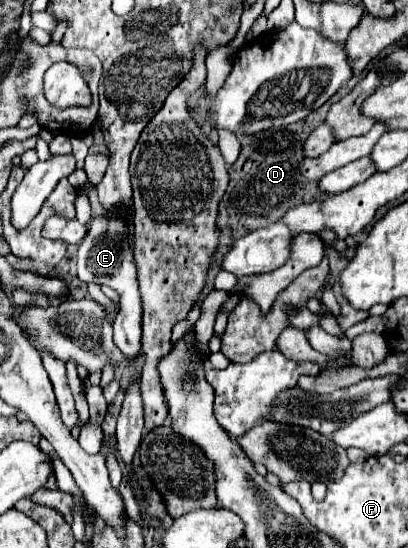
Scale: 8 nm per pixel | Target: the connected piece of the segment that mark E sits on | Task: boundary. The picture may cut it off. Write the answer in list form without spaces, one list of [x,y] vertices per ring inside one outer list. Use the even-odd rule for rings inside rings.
[[[122,213],[114,215],[102,215],[92,219],[90,229],[86,237],[80,243],[78,249],[78,279],[84,283],[98,283],[98,285],[110,285],[120,293],[120,311],[114,319],[114,343],[122,349],[122,353],[130,359],[134,359],[142,345],[142,329],[140,329],[140,317],[142,317],[142,303],[138,293],[138,281],[136,281],[136,265],[132,259],[132,237],[128,235],[126,223],[122,219]]]

